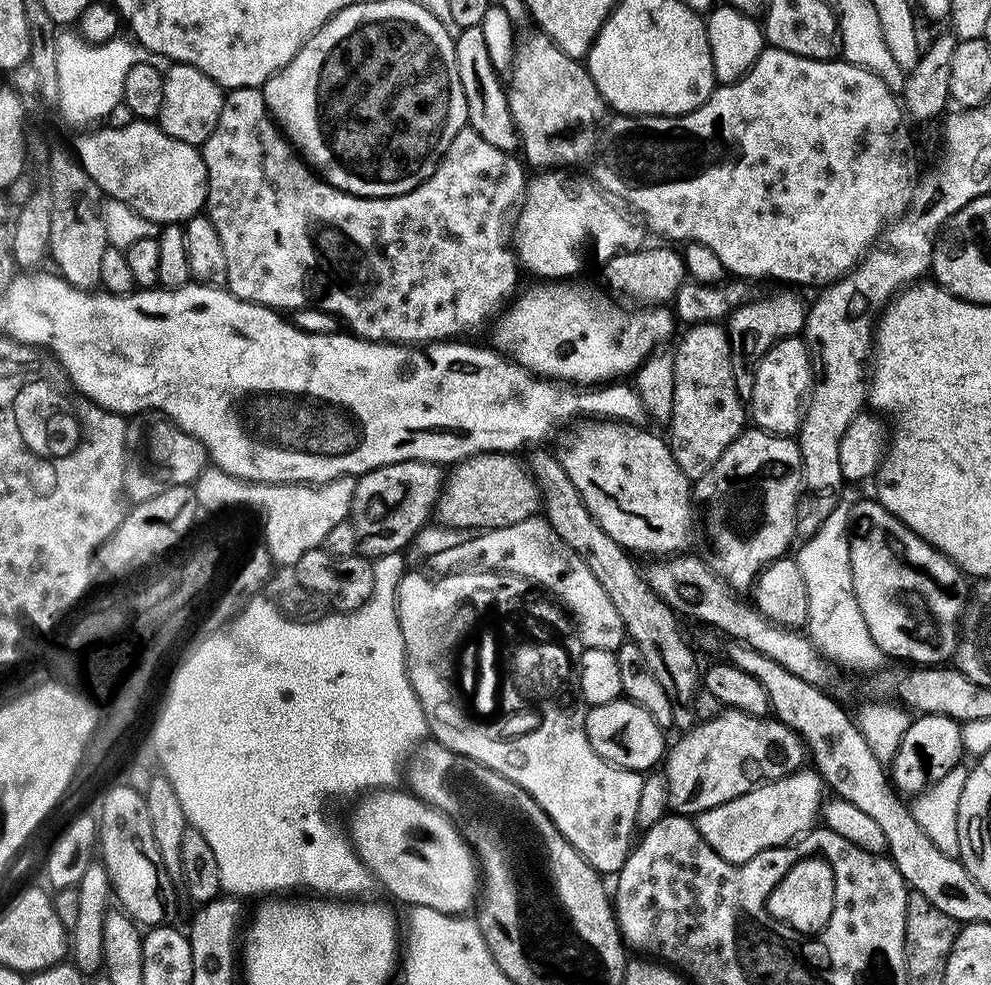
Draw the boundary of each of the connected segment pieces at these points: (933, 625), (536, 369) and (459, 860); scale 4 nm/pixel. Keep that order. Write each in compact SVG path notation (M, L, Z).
M860 498L852 506L849 554L858 606L872 639L885 657L897 656L909 660L912 666L940 666L951 661L956 655L958 629L970 596L969 581L956 563L910 531L875 498Z
M536 282L533 288L519 293L495 317L491 347L520 364L530 372L572 386L603 386L617 378L635 373L647 356L657 351L678 327L677 317L668 306L640 306L637 312L623 312L604 296L599 296L588 284L580 282Z
M407 790L365 792L355 804L356 809L352 812L352 821L346 827L346 832L360 855L360 861L372 873L377 885L381 884L394 899L401 900L404 906L438 910L448 916L471 913L468 912L471 908L473 911L478 900L478 860L450 817L425 804Z

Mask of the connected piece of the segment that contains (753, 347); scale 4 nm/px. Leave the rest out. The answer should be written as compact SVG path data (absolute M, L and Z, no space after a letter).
M799 291L776 292L773 296L760 296L749 299L740 307L733 309L726 320L728 337L730 338L730 358L734 366L734 382L738 386L741 400L748 402L752 399L754 378L762 358L778 342L791 336L800 336L804 331L804 323L808 317L809 305L799 296Z

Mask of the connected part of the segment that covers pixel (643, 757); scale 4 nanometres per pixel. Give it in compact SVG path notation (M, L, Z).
M621 698L614 702L606 702L605 704L591 705L583 713L584 717L584 739L590 742L590 746L603 758L606 762L610 762L619 768L625 768L631 772L647 773L654 764L659 765L666 756L666 743L664 744L665 729L658 726L658 722L654 722L654 718L650 718L650 714L646 714L646 710L642 710L642 706L638 706L633 700Z

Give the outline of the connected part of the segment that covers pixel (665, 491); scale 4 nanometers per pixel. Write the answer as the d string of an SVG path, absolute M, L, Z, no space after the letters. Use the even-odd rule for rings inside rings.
M594 418L581 421L574 427L572 436L556 449L556 457L578 490L586 510L590 510L594 522L598 522L598 526L602 526L602 530L606 530L606 534L627 548L629 553L641 552L644 556L658 556L656 558L683 553L687 549L684 547L692 540L693 483L674 460L667 441L644 426L628 421Z

